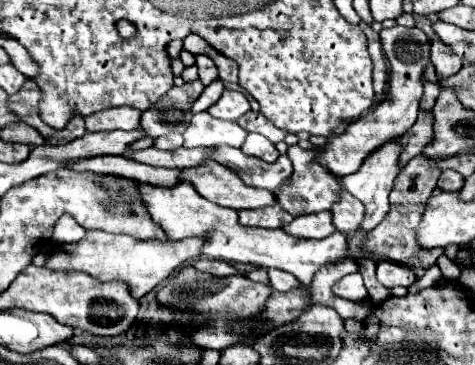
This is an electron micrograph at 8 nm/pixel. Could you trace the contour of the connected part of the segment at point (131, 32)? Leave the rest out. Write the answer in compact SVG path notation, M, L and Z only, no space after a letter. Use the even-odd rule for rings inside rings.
M118 20L116 22L116 30L118 30L118 36L124 38L124 40L130 40L136 36L136 26L128 20Z

